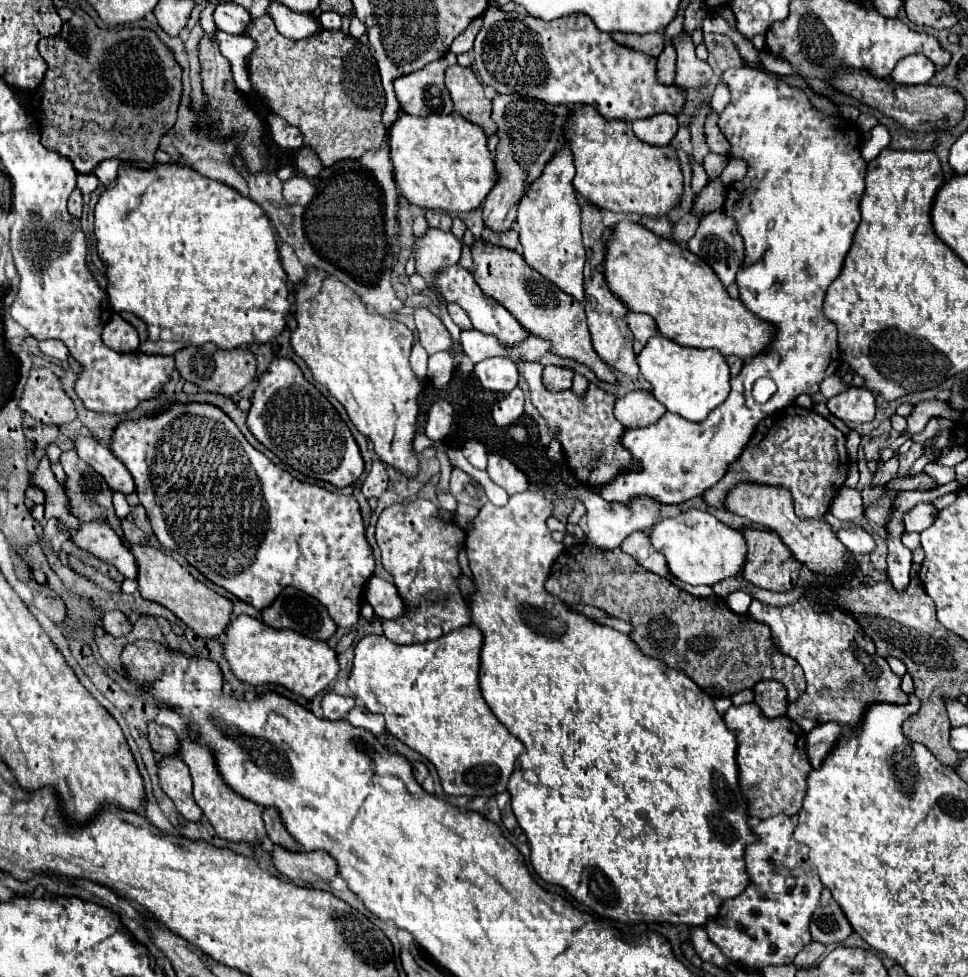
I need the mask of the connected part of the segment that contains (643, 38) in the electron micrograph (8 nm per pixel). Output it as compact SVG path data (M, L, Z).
M612 32L612 38L624 46L630 46L634 50L642 50L650 56L660 56L664 50L664 34L626 34L626 32Z

